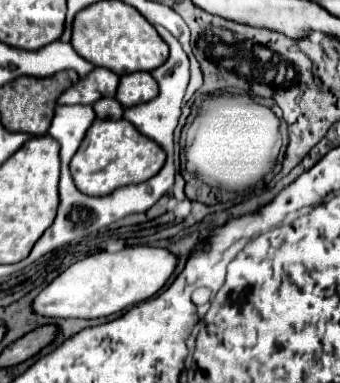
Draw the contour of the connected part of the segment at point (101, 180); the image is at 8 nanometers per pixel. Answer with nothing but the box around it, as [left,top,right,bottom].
[71,120,165,196]

